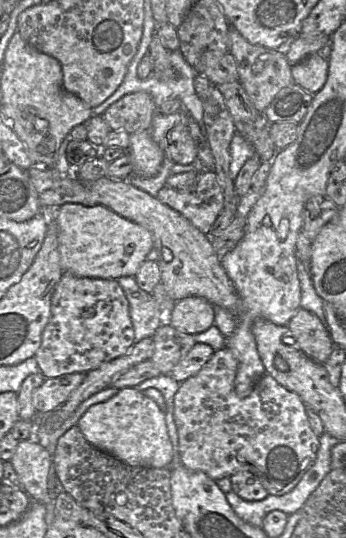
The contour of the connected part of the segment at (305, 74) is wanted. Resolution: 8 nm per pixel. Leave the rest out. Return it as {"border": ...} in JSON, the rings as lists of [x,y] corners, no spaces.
{"border":[[[314,53],[304,60],[291,65],[291,74],[295,84],[316,94],[325,84],[328,75],[328,60]]]}

